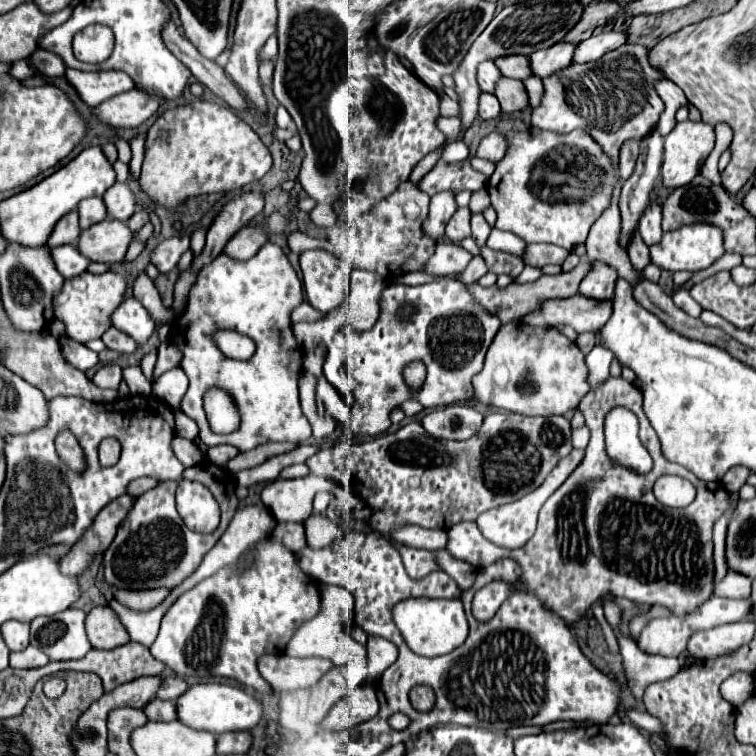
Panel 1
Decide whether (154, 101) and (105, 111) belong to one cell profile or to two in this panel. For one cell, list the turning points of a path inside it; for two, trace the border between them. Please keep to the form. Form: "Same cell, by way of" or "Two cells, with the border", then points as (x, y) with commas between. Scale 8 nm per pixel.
Same cell, by way of (146, 110)

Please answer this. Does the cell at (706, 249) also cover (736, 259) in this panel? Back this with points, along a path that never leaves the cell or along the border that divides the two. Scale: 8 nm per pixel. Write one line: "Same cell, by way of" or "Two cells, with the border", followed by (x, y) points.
Two cells, with the border (694, 273), (704, 270), (711, 266), (716, 260), (721, 258), (725, 254), (725, 252)

